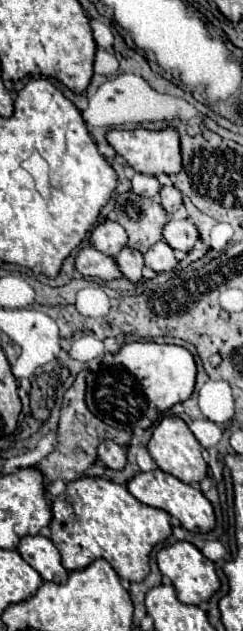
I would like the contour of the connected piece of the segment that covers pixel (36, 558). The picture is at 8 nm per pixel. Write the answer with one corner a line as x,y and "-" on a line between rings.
27,535
21,539
19,549
17,549
23,559
27,559
27,563
31,563
31,567
35,567
35,571
51,583
67,583
67,569
61,565
61,557
57,547
53,545
51,539
43,537
43,535

